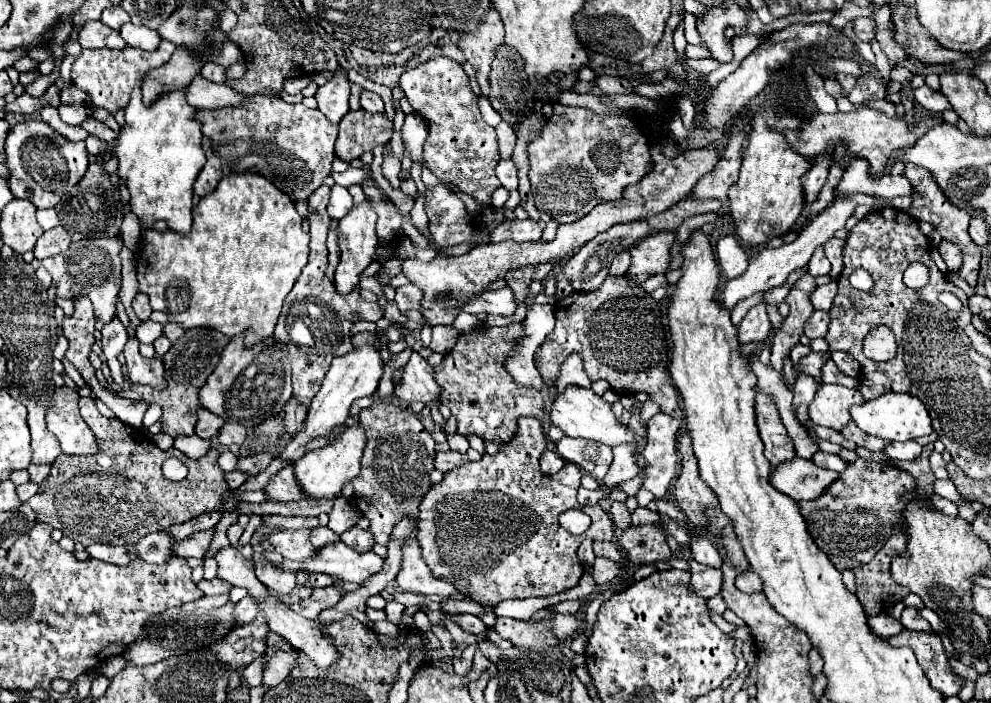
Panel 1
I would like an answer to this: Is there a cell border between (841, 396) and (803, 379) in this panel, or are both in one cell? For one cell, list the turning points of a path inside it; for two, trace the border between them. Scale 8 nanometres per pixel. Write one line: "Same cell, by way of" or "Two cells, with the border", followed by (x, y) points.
Two cells, with the border (809, 421), (808, 406), (810, 405), (810, 402), (814, 399), (814, 396), (816, 395), (816, 392), (819, 388), (819, 384)

